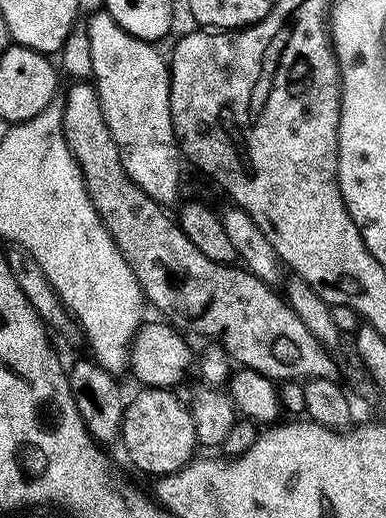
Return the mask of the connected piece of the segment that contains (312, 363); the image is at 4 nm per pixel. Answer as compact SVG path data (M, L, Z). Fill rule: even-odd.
M75 81L67 91L67 99L63 104L63 136L77 161L87 186L89 197L93 201L93 209L99 215L99 220L113 237L117 249L125 257L125 261L133 269L139 287L143 290L143 298L157 310L167 310L166 322L178 332L196 331L204 335L204 340L221 344L240 368L248 371L260 371L266 379L272 381L308 381L315 379L336 378L335 363L331 360L332 352L309 333L309 329L297 317L297 313L287 304L282 294L275 292L276 288L270 283L253 276L246 269L235 265L209 261L189 237L181 230L178 222L171 219L163 207L156 204L129 177L122 167L117 145L113 135L102 116L98 93L94 86L87 81ZM167 275L176 283L167 283Z

